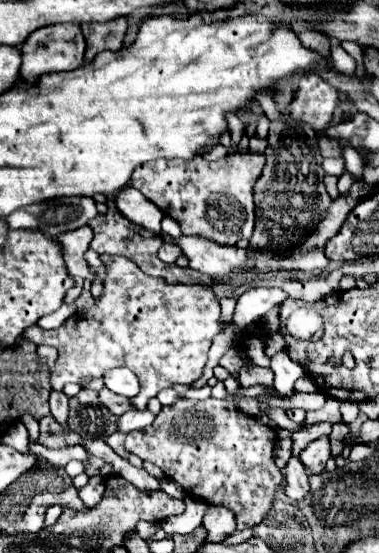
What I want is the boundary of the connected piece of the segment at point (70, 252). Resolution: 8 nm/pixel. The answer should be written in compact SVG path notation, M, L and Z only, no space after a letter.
M79 227L77 231L69 231L57 237L57 241L63 247L63 259L69 269L69 275L79 275L81 279L93 281L93 273L89 269L89 263L85 261L85 251L89 249L89 241L93 237L91 227Z

